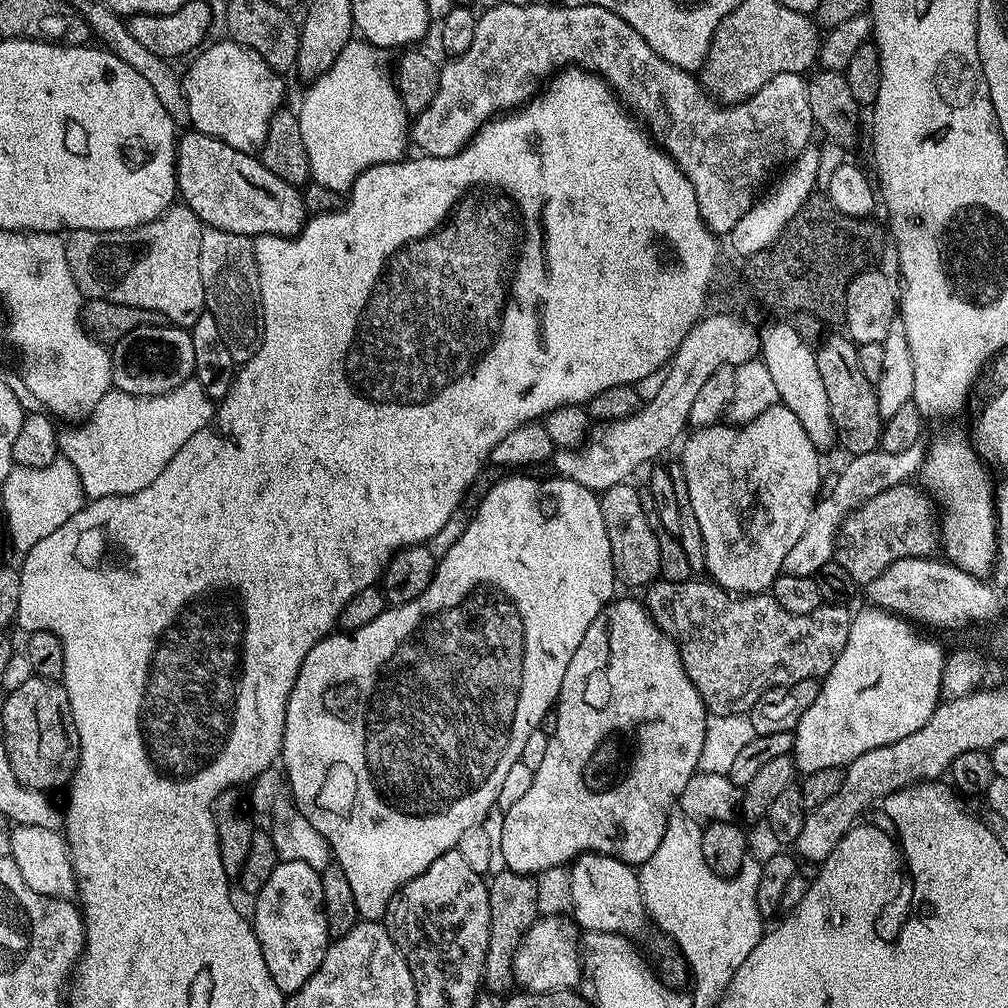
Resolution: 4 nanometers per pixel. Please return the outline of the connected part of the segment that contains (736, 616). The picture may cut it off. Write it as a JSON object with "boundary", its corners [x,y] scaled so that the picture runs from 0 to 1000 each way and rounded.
{"boundary":[[[652,573],[642,580],[641,602],[650,609],[656,625],[670,637],[677,661],[705,709],[740,708],[761,683],[816,672],[827,661],[831,649],[835,649],[846,613],[837,599],[817,597],[804,609],[784,609],[764,589],[727,589],[698,575],[665,577]]]}

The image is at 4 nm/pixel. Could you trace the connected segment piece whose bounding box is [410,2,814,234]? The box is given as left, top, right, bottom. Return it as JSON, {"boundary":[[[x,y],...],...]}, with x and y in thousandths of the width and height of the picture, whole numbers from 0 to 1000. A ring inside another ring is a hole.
{"boundary":[[[581,2],[567,4],[564,8],[555,8],[552,4],[492,4],[473,15],[466,46],[457,56],[443,62],[445,63],[441,67],[436,68],[431,97],[425,102],[423,110],[416,112],[407,123],[408,142],[414,143],[420,154],[452,154],[472,134],[477,123],[483,123],[493,113],[511,108],[521,98],[520,83],[530,82],[532,75],[543,76],[557,65],[570,65],[601,80],[619,106],[638,120],[652,144],[658,146],[664,157],[681,173],[685,185],[688,185],[692,208],[707,232],[725,231],[732,216],[736,216],[736,212],[746,205],[751,193],[750,186],[774,162],[777,164],[789,159],[803,146],[805,139],[802,138],[808,132],[802,87],[797,74],[777,71],[764,77],[764,81],[760,81],[760,85],[756,85],[756,89],[742,99],[729,105],[715,105],[691,85],[691,76],[682,70],[672,70],[671,80],[663,79],[664,68],[659,65],[639,72],[627,71],[627,63],[654,64],[655,56],[637,38],[637,34],[625,26],[625,22],[597,6],[585,6]]]}

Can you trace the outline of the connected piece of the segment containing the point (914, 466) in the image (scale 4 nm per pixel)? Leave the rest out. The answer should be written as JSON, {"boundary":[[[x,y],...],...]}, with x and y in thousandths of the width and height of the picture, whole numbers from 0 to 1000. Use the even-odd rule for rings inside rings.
{"boundary":[[[910,438],[894,448],[879,448],[870,446],[851,450],[842,455],[842,460],[833,468],[829,481],[814,491],[804,506],[804,514],[800,514],[800,526],[796,526],[792,538],[784,542],[778,555],[777,569],[792,569],[793,571],[809,572],[815,562],[826,559],[827,549],[831,539],[833,521],[848,504],[854,504],[867,490],[879,486],[883,482],[904,477],[905,471],[912,469],[917,463],[919,444],[916,439]]]}

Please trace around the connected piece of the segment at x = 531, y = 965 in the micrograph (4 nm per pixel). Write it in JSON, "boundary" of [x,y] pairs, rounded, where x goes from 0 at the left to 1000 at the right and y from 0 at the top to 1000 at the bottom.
{"boundary":[[[537,908],[512,938],[512,943],[508,945],[506,967],[519,983],[550,984],[553,980],[567,982],[576,975],[577,944],[573,939],[573,929],[571,933],[572,922],[561,913],[556,909]]]}

